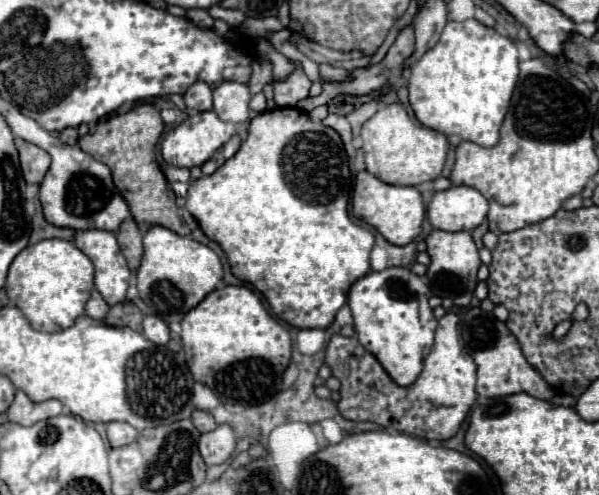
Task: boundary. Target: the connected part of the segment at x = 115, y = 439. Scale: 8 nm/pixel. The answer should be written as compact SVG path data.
M119 421L107 423L107 439L109 439L111 447L129 445L137 439L137 435L139 435L139 431L135 427L131 427L129 423L119 423Z

